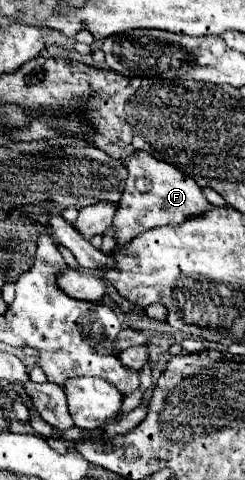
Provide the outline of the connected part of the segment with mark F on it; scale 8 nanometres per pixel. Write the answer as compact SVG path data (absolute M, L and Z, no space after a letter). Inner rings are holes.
M144 150L134 152L124 160L124 166L128 170L126 178L126 190L120 198L120 208L116 212L116 218L112 222L112 228L116 232L116 242L126 242L138 232L150 230L152 226L164 226L164 224L176 224L192 214L202 214L206 208L212 208L212 204L204 198L200 186L174 166L168 166L166 162L156 160L152 154L146 154ZM136 178L148 178L152 182L150 192L140 192L134 182Z

